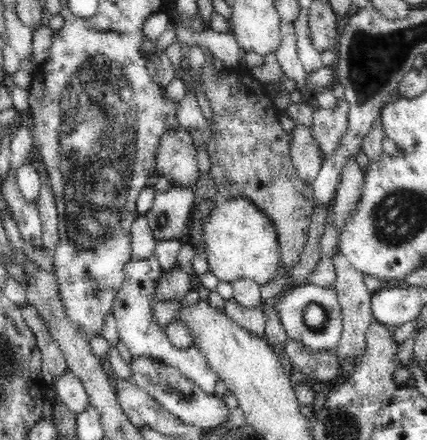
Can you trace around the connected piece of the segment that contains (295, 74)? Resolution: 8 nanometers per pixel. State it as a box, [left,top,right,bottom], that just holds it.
[274,23,308,93]

